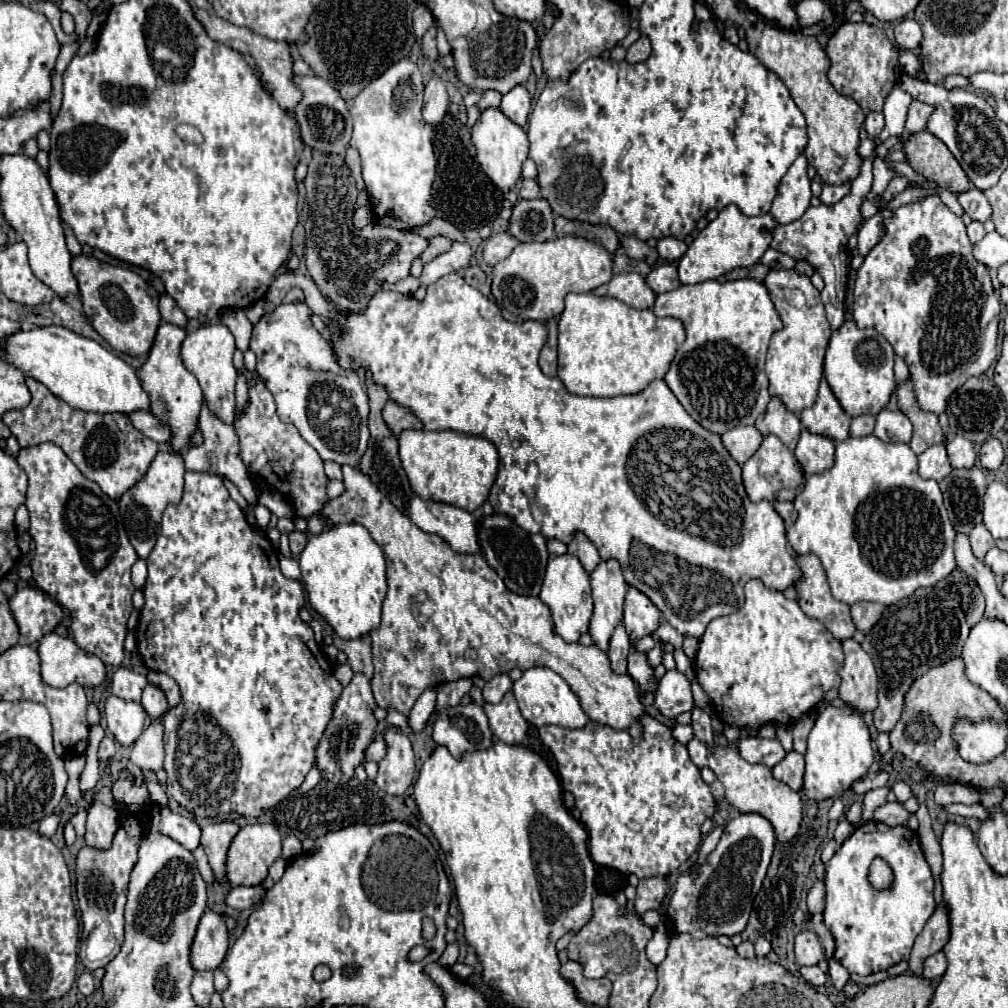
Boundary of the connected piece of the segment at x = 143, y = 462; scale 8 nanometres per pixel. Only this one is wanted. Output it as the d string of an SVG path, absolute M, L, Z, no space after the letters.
M25 378L27 388L33 396L29 406L21 410L9 410L1 416L11 434L19 440L21 448L31 448L41 442L53 442L73 460L81 474L101 486L101 490L119 500L125 490L137 484L153 462L159 444L143 436L133 428L125 414L93 414L93 412L71 412L67 404L55 398L41 382L35 378Z

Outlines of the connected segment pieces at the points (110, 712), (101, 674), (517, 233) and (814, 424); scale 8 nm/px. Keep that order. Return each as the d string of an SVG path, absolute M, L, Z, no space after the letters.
M117 696L105 700L107 728L113 732L121 746L131 746L143 732L145 710L139 702L127 702Z
M55 632L45 634L37 644L37 652L41 658L43 682L53 686L53 688L65 688L73 682L77 682L81 686L93 686L95 688L105 680L105 664L97 656L85 656L85 652L79 650L75 646L75 642L67 636L59 636Z
M545 198L519 200L513 208L509 232L519 242L545 242L555 238L553 212Z
M825 376L821 378L815 404L801 412L801 424L813 434L825 434L833 440L845 440L849 436L851 418L845 414L839 400L831 392Z

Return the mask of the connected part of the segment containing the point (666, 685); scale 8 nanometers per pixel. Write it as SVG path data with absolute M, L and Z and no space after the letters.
M669 670L655 690L655 706L665 718L677 718L683 712L693 710L691 684L679 670Z

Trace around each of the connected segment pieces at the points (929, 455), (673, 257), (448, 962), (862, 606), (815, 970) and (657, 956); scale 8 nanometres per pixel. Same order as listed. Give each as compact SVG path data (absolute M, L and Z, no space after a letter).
M943 444L929 446L929 450L925 450L919 456L919 476L921 478L941 482L949 472L951 472L951 464L949 464L947 450Z
M661 238L657 242L657 252L667 262L677 262L685 254L685 250L687 250L687 244L677 238Z
M453 942L453 944L449 944L449 946L445 948L445 954L439 958L439 964L451 968L451 966L457 962L457 958L459 958L459 944Z
M855 602L851 606L853 624L863 634L867 634L877 624L877 620L881 618L881 612L883 612L883 606L877 602Z
M819 966L801 968L799 972L801 972L801 976L803 976L809 984L813 984L813 986L823 986L823 984L825 984L825 980L827 980L827 974L825 974Z
M655 932L647 944L647 958L657 966L665 960L667 948L669 948L669 936L663 932Z

